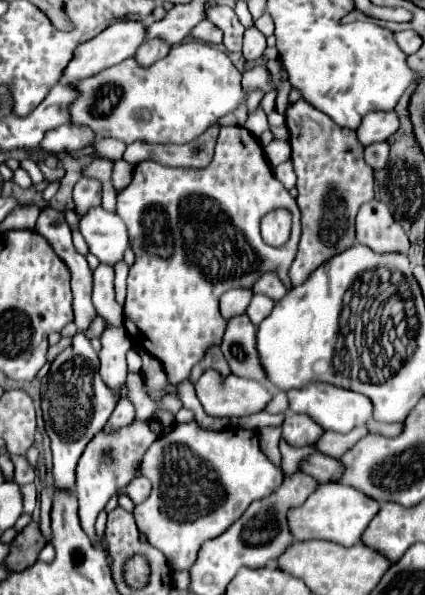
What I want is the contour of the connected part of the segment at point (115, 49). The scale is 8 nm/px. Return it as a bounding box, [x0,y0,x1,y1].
[62,21,146,83]

